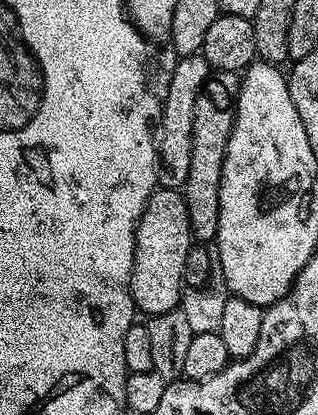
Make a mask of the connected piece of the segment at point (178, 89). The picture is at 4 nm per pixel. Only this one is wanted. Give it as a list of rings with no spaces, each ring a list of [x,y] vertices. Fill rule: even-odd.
[[[192,54],[186,58],[178,58],[175,72],[171,72],[171,84],[167,88],[167,96],[163,104],[163,112],[159,119],[159,137],[157,140],[158,183],[166,190],[181,190],[187,180],[187,168],[191,164],[191,140],[195,124],[195,100],[210,81],[211,67],[202,54]]]

